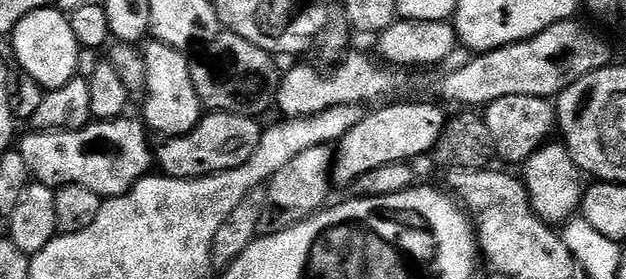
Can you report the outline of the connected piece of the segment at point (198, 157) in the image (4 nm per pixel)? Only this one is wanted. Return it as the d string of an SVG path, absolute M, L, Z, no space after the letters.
M205 112L198 127L186 135L161 140L154 149L154 161L159 172L174 179L194 179L195 177L213 177L215 173L230 171L242 167L254 155L258 148L262 132L261 122L255 117L243 117L233 113Z

